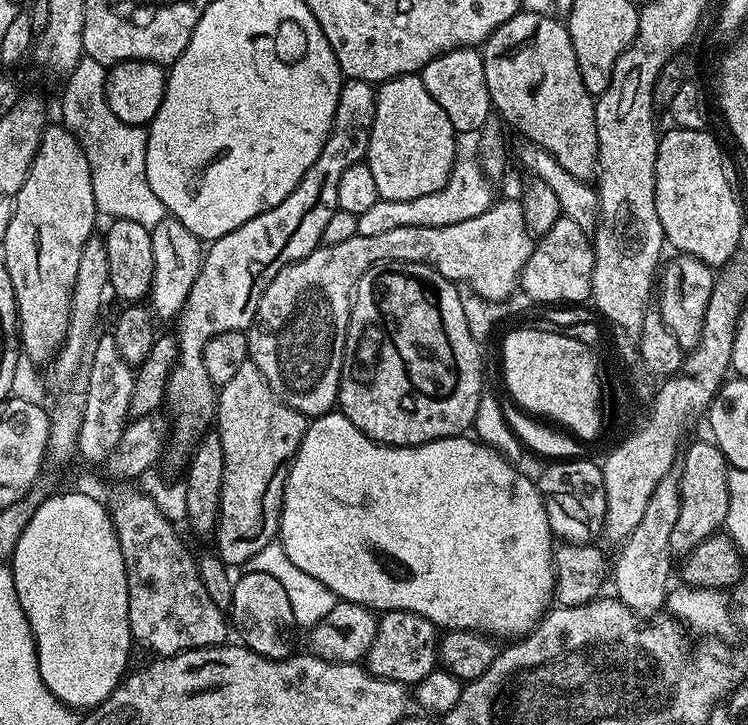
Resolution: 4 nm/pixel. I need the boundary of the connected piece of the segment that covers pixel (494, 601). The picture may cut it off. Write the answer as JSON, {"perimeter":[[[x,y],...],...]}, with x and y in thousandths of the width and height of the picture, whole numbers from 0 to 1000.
{"perimeter":[[[445,566],[437,568],[433,574],[424,574],[413,583],[409,599],[404,604],[404,610],[396,622],[396,630],[390,633],[390,639],[385,641],[385,658],[380,666],[380,686],[377,687],[377,698],[374,699],[374,731],[372,735],[372,748],[377,753],[377,759],[382,761],[382,770],[388,770],[388,775],[393,775],[393,781],[398,781],[398,786],[404,786],[408,792],[414,792],[414,797],[425,797],[436,807],[443,817],[455,828],[467,828],[475,833],[484,833],[488,839],[507,841],[509,846],[516,844],[552,844],[560,850],[567,850],[575,859],[583,862],[588,869],[608,869],[612,872],[644,872],[648,874],[663,874],[666,872],[679,880],[695,880],[711,870],[723,855],[727,854],[729,844],[734,843],[735,834],[741,828],[741,812],[743,808],[743,785],[738,781],[738,770],[741,766],[741,735],[733,710],[730,709],[730,698],[727,697],[727,681],[722,677],[718,663],[711,662],[706,657],[699,657],[694,651],[689,639],[678,640],[672,634],[670,625],[664,619],[654,615],[651,611],[643,610],[640,606],[624,607],[624,600],[603,601],[602,604],[591,604],[582,607],[574,612],[560,612],[557,618],[520,618],[517,612],[504,612],[501,607],[488,599],[484,593],[479,593],[479,588],[473,588],[473,582],[468,582],[468,577],[463,577],[459,568]]]}

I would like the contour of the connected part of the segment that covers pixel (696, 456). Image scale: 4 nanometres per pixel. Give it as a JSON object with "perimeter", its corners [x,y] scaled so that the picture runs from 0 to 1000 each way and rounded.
{"perimeter":[[[951,606],[929,607],[913,619],[912,639],[906,646],[909,702],[906,720],[901,720],[901,731],[896,737],[896,759],[909,770],[918,767],[922,759],[928,759],[928,753],[944,748],[944,742],[959,738],[969,727],[968,716],[976,698],[973,634]]]}

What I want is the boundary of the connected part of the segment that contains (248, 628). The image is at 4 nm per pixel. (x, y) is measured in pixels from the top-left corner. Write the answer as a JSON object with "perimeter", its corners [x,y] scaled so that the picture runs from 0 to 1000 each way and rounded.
{"perimeter":[[[328,788],[325,793],[311,807],[310,837],[305,841],[314,879],[325,891],[350,906],[364,910],[384,909],[397,895],[394,891],[398,862],[392,852],[388,825],[384,823],[377,803],[349,788]]]}

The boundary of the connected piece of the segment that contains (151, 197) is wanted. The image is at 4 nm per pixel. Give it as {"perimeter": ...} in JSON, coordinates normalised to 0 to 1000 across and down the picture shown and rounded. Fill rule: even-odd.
{"perimeter":[[[115,76],[108,77],[104,91],[92,99],[86,116],[86,134],[80,138],[80,154],[86,159],[84,175],[95,177],[104,190],[110,207],[115,212],[115,223],[120,223],[120,246],[126,257],[126,279],[130,294],[135,299],[144,298],[150,303],[172,303],[184,306],[189,312],[202,317],[222,302],[217,284],[217,273],[201,262],[201,251],[195,246],[195,201],[198,183],[186,171],[163,168],[147,152],[142,141],[142,94]]]}

